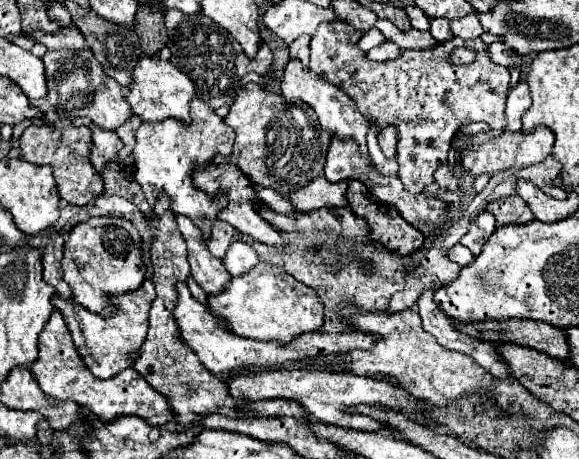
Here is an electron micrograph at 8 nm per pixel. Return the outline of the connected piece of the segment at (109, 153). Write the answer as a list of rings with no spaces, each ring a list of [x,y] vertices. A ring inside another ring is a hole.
[[[92,127],[92,155],[90,161],[94,165],[94,169],[98,173],[102,173],[102,169],[106,165],[110,165],[112,161],[118,159],[118,151],[122,149],[122,141],[114,131],[100,131],[98,127]]]

